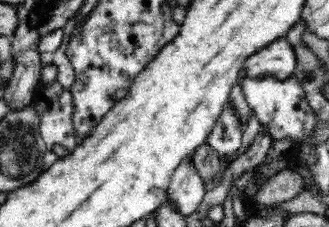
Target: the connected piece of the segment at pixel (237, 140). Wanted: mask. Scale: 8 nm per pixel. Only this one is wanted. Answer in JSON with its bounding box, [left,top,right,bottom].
[206,106,243,163]

